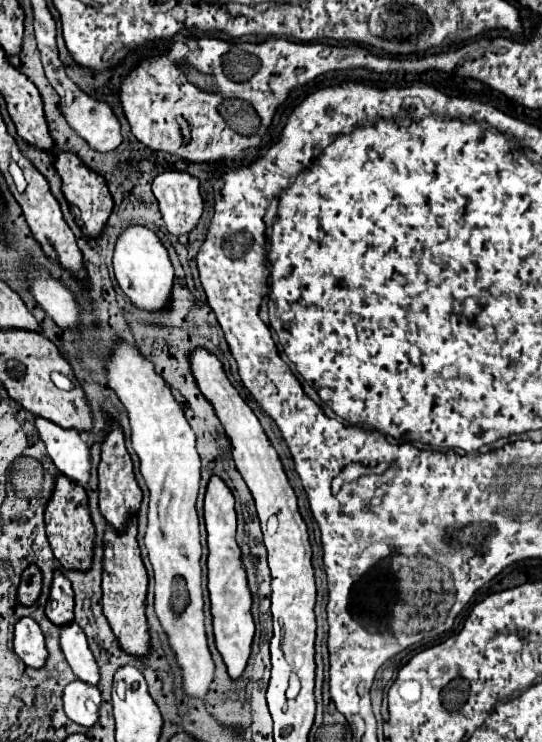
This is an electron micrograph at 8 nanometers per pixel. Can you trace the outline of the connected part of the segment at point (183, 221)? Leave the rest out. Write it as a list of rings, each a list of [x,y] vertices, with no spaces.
[[[163,171],[153,179],[151,191],[171,235],[179,237],[195,229],[203,215],[203,197],[197,177],[187,171]]]

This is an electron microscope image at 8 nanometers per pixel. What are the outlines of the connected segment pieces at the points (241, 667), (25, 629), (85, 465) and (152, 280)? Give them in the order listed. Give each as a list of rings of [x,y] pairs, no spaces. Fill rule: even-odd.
[[[213,475],[207,483],[205,491],[205,527],[207,527],[207,579],[209,579],[209,595],[211,595],[211,615],[213,615],[213,631],[215,631],[215,645],[221,653],[229,677],[239,679],[245,671],[249,653],[251,653],[251,641],[255,635],[255,625],[251,617],[251,593],[247,587],[245,569],[241,565],[241,551],[235,541],[235,501],[231,495],[231,489],[223,483],[221,477]]]
[[[21,617],[15,623],[13,649],[25,665],[35,667],[35,669],[45,665],[45,659],[47,659],[45,639],[39,625],[31,617]]]
[[[35,419],[35,429],[41,441],[47,445],[47,455],[53,459],[55,467],[67,475],[71,481],[79,485],[87,485],[89,481],[89,449],[73,429],[63,429],[53,421]]]
[[[143,225],[127,227],[117,239],[113,267],[115,267],[115,279],[121,291],[131,299],[131,303],[137,309],[143,309],[149,313],[167,311],[171,301],[171,289],[173,289],[173,265],[169,261],[167,249],[161,245],[159,237],[151,229]]]

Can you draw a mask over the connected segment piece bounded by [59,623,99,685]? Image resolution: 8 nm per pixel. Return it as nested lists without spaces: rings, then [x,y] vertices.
[[[67,623],[61,625],[61,637],[59,637],[59,645],[61,651],[69,663],[69,667],[73,669],[73,673],[91,685],[97,685],[99,681],[99,667],[93,659],[93,653],[87,647],[87,637],[81,631],[81,627],[77,623]]]

